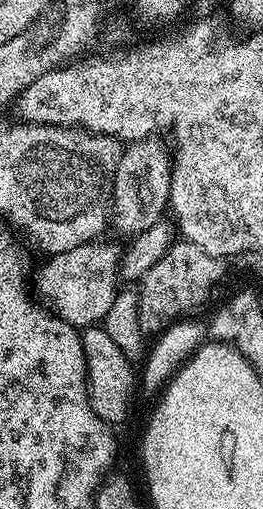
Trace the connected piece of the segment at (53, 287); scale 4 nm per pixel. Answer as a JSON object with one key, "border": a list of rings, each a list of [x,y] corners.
{"border":[[[100,240],[84,242],[78,248],[51,255],[36,274],[36,290],[45,298],[43,301],[52,302],[51,309],[71,326],[87,328],[103,323],[110,304],[116,299],[121,255],[114,247],[102,243]]]}

